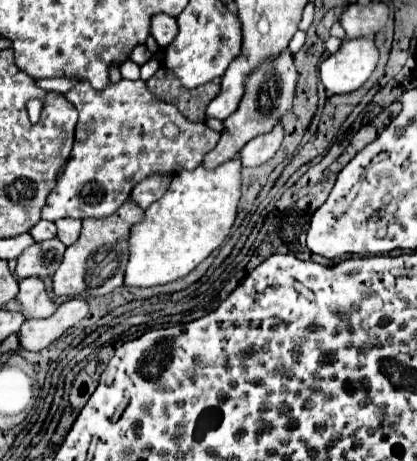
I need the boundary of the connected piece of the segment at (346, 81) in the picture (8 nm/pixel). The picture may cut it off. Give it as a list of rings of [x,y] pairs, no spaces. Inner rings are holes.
[[[348,39],[334,55],[320,63],[320,81],[328,97],[352,93],[366,83],[378,63],[378,49],[372,39]]]

